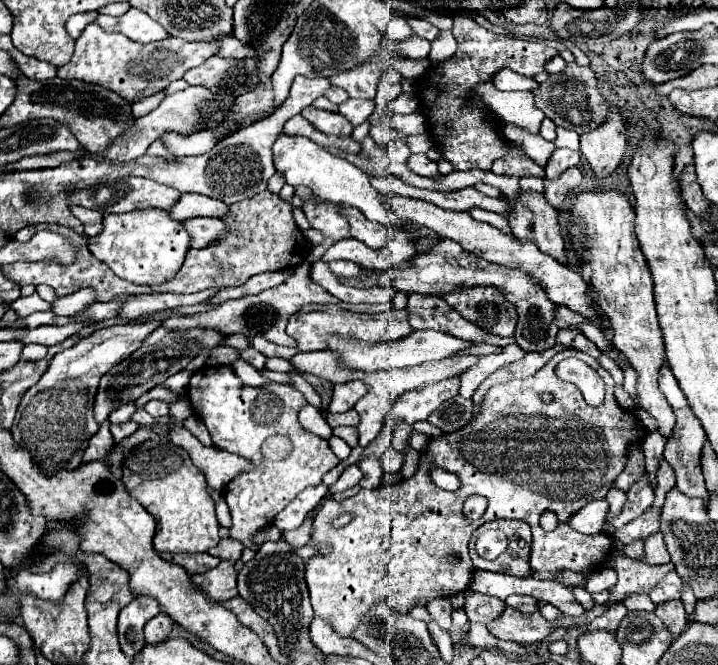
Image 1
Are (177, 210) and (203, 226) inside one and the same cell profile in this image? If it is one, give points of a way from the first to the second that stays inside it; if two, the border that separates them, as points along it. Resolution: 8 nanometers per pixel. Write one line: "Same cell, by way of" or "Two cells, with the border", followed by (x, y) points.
Two cells, with the border (182, 222), (184, 219), (198, 217), (211, 217), (222, 220)

